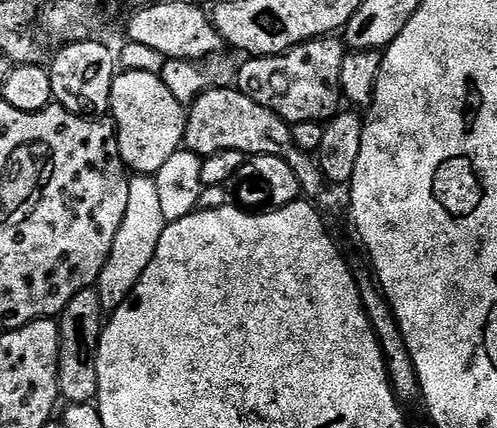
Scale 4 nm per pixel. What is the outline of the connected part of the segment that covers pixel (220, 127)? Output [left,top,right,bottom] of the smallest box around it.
[183,86,336,205]

